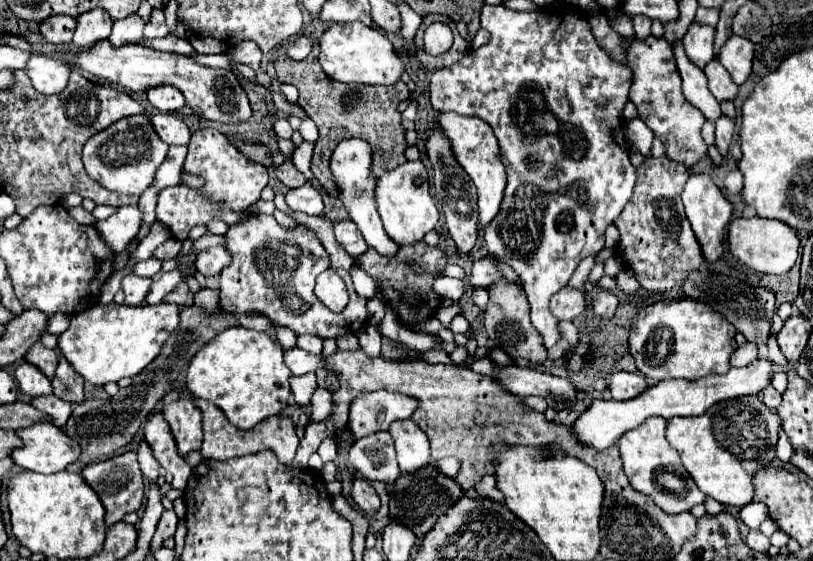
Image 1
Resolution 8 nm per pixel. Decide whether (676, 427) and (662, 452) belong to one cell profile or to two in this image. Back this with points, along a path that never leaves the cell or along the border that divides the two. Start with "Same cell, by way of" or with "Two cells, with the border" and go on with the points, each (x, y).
Two cells, with the border (668, 421), (665, 432), (667, 442), (679, 453), (684, 469), (691, 475), (692, 481), (695, 481), (699, 490), (702, 490), (708, 497)

